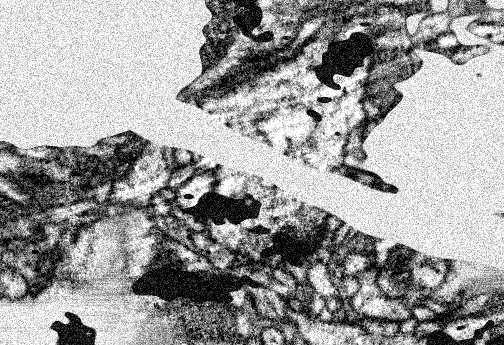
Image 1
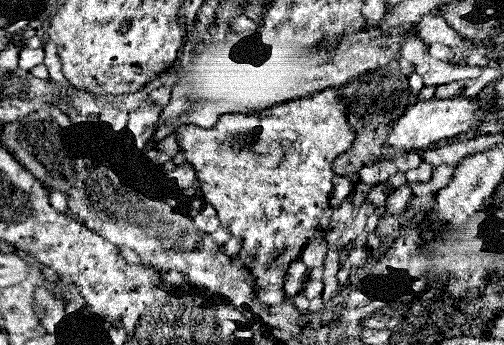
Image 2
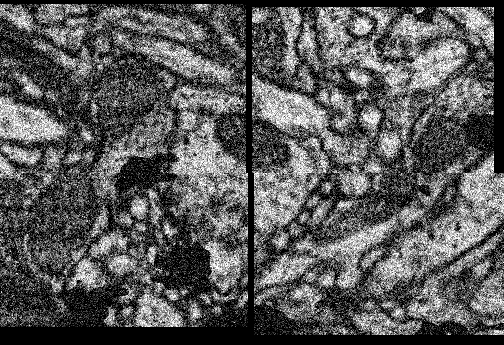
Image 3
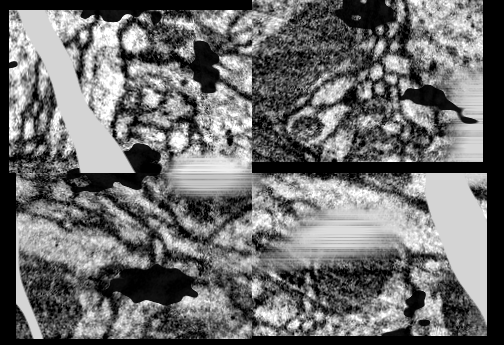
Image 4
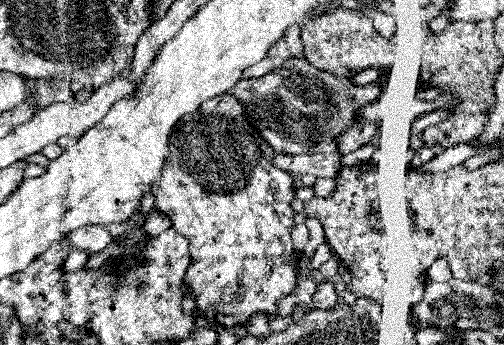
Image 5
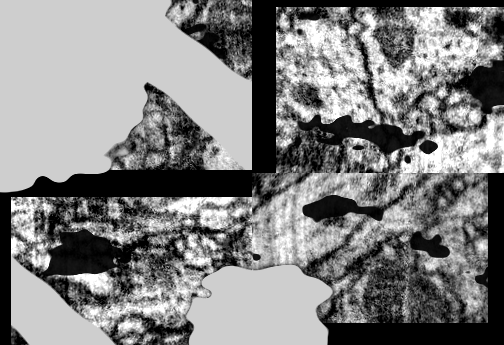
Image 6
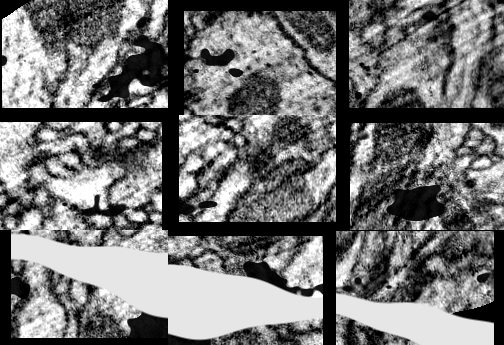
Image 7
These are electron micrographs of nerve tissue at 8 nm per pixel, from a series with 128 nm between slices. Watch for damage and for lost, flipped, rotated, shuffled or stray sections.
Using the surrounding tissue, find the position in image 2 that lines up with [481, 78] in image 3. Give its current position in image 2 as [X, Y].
[15, 75]

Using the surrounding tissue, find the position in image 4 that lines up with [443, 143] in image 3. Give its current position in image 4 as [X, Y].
[250, 308]

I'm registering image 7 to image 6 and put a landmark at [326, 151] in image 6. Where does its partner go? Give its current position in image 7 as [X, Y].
[295, 120]

